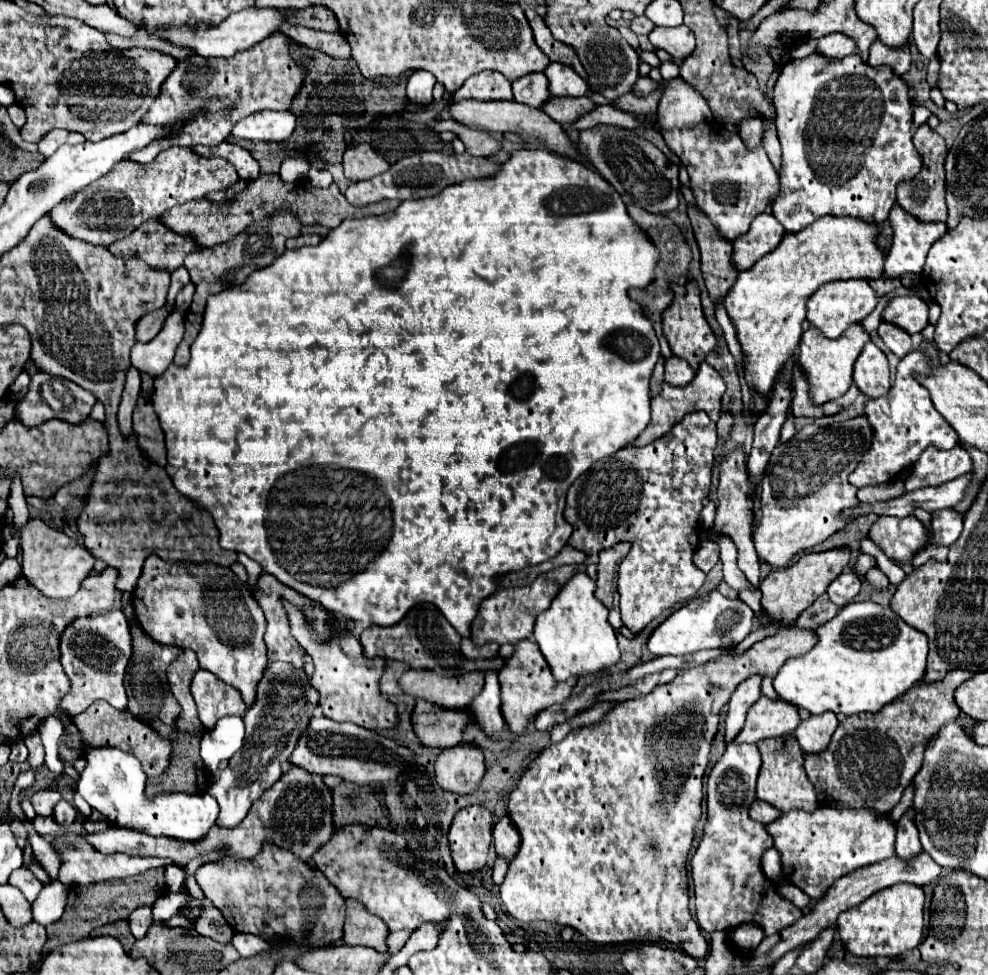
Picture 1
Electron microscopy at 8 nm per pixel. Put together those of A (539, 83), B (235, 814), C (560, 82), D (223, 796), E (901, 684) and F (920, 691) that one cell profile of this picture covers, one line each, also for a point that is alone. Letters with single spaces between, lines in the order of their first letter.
A
B D
C
E
F

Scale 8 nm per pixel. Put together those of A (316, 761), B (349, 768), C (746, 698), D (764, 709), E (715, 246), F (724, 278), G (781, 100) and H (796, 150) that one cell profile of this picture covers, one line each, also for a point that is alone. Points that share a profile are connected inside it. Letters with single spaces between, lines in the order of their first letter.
A B
C
D
E F
G H

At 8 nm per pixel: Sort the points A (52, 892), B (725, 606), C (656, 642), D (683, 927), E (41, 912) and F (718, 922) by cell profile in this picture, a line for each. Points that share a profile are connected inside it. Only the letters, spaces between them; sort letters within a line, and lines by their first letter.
A E
B C
D
F

